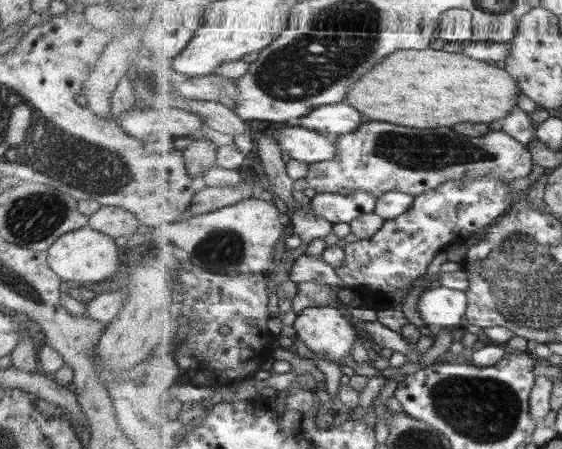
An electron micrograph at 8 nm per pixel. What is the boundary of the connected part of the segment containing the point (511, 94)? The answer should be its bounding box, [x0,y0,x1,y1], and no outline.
[344,49,520,129]

